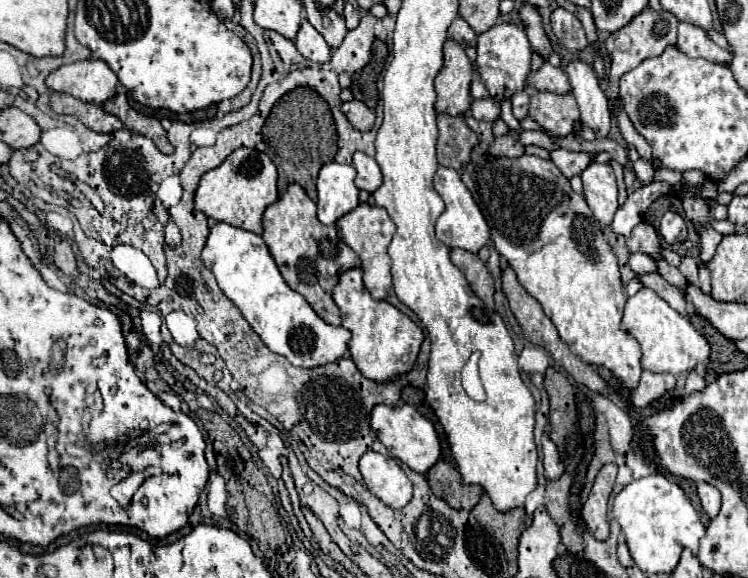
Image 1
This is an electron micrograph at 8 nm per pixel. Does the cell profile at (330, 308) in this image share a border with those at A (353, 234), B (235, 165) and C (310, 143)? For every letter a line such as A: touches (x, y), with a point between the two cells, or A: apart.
A: touches (355, 253)
B: touches (263, 212)
C: touches (302, 188)

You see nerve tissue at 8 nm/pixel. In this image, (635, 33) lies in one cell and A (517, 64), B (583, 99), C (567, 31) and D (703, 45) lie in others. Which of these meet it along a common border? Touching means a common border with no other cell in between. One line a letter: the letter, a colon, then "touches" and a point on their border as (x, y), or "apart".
A: apart
B: touches (607, 99)
C: apart
D: touches (677, 33)

